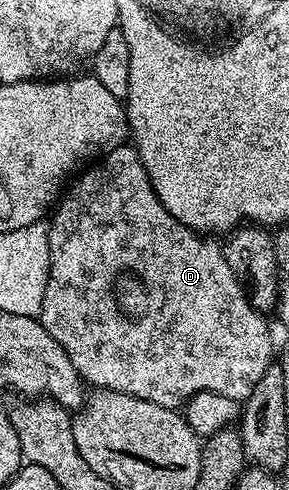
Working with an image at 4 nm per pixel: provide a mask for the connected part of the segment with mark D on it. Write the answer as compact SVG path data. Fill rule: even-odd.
M122 145L113 151L104 152L100 161L94 162L85 170L80 172L81 180L64 192L63 198L52 212L53 219L51 215L49 223L49 280L39 316L47 333L51 333L51 337L55 337L59 345L63 345L63 353L71 357L71 365L75 365L82 380L97 389L127 393L131 397L139 397L143 401L151 401L155 405L174 409L180 408L200 391L223 393L223 397L231 397L238 401L251 397L251 389L259 385L259 377L263 377L265 370L271 366L272 359L269 358L273 355L273 339L269 336L268 325L265 324L266 316L250 305L242 280L238 279L231 265L227 265L222 244L212 243L209 240L212 238L192 231L187 225L175 221L175 217L171 217L171 213L163 209L151 185L149 174L143 169L143 161L136 147Z

